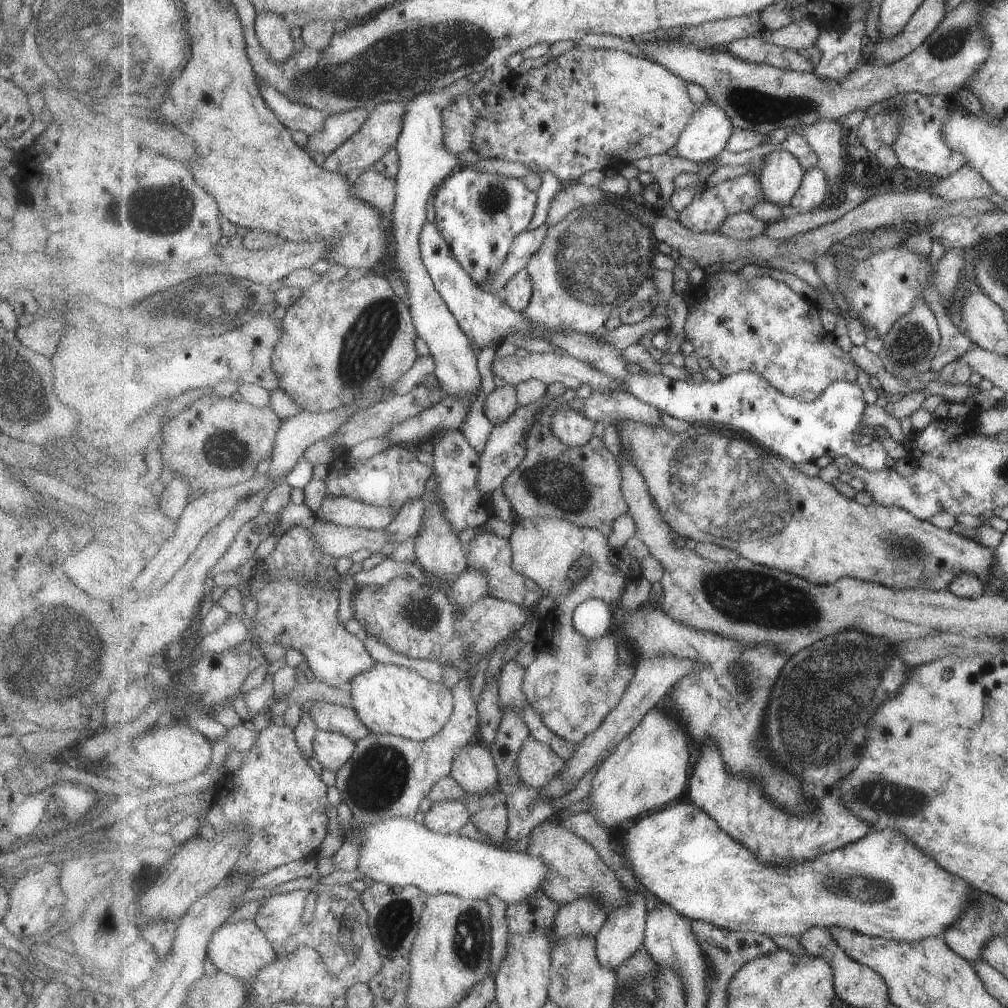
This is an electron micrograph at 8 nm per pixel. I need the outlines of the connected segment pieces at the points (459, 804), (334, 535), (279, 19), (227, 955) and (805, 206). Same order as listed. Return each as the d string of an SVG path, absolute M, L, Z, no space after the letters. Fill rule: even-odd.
M443 801L432 804L424 815L424 823L433 832L452 835L471 821L471 815L465 801Z
M315 522L315 528L312 531L317 537L318 545L336 557L346 557L361 548L375 553L387 546L391 540L391 533L387 533L385 529L367 530L321 522Z
M276 12L258 13L256 18L256 35L272 59L284 61L292 58L295 50L291 25L283 15Z
M256 921L227 922L219 927L211 937L209 959L217 970L243 979L246 985L254 982L256 974L276 959L272 942Z
M817 165L804 174L802 185L791 205L800 214L823 209L828 204L829 190L828 178L824 170Z

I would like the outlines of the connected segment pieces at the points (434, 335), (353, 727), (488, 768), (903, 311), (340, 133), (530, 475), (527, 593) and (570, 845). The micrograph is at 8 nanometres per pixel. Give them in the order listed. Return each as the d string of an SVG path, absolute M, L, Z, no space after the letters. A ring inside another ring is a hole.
M501 62L499 68L491 68L485 72L485 78L481 84L470 82L465 77L446 89L432 93L424 92L411 101L405 102L408 111L404 116L404 127L396 144L400 169L395 178L397 200L391 216L393 262L390 265L398 272L404 283L415 326L420 337L428 345L430 354L436 360L436 369L433 373L444 386L446 396L474 393L477 396L473 396L473 402L481 392L480 388L483 384L483 378L477 368L479 353L475 352L472 340L463 332L450 306L437 290L422 259L420 236L427 222L427 204L431 198L431 190L437 189L460 166L457 155L449 152L445 146L443 109L463 95L484 96L483 92L487 90L487 86L493 90L497 82L505 80L505 77L513 72L513 69Z
M303 702L300 707L313 715L319 729L347 735L356 743L371 732L351 707L320 702Z
M482 742L467 743L458 750L452 766L451 776L466 788L467 793L486 795L490 793L491 789L500 788L501 775L494 754Z
M838 248L835 253L839 252L836 258L836 265L839 273L839 288L842 290L845 298L848 300L850 307L855 308L858 318L863 322L866 328L875 328L878 336L874 339L866 339L865 344L871 352L879 354L884 345L884 336L891 330L891 327L903 316L910 312L919 301L923 301L923 290L929 278L929 261L922 255L915 253L908 248L896 248L882 250L864 261L855 260L851 256L843 258L842 248Z
M368 108L329 115L326 118L324 129L317 134L309 135L304 148L311 154L322 152L328 156L353 137L369 117L370 110Z
M536 422L528 432L528 455L507 477L503 493L510 501L515 519L563 518L580 527L600 530L611 534L611 525L629 510L626 497L622 494L622 466L615 454L605 446L601 438L594 436L585 447L570 447L554 434L551 426Z
M488 531L482 532L469 542L467 554L467 569L479 569L489 577L489 595L520 604L530 611L537 605L540 598L546 595L546 592L542 589L542 586L539 586L538 582L515 570L512 565L514 555L512 542L509 538L497 537Z
M545 818L533 829L526 852L543 859L550 868L551 878L546 880L542 888L560 906L587 895L599 899L608 908L608 912L629 902L629 890L623 886L619 875L603 860L596 847L563 825L553 824Z

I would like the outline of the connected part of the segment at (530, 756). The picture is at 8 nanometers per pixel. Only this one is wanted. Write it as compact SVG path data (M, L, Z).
M531 737L525 741L518 763L521 782L539 790L555 779L568 762L548 744Z

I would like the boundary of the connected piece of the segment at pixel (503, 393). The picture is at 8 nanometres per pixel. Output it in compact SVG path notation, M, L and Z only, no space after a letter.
M507 383L504 387L495 388L487 397L484 407L495 426L509 420L519 407L516 385Z

